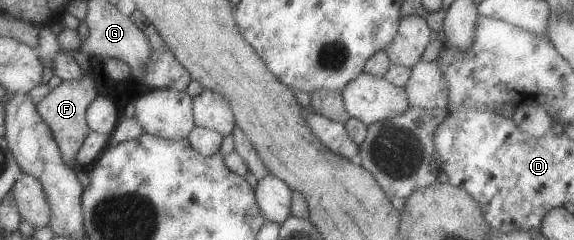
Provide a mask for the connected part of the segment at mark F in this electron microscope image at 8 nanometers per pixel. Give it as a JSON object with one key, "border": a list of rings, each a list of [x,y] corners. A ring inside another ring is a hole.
{"border":[[[75,51],[73,56],[82,65],[82,79],[76,81],[62,81],[62,83],[50,90],[50,93],[38,103],[38,113],[42,115],[44,121],[51,126],[55,133],[56,141],[59,142],[60,149],[64,155],[64,161],[68,161],[69,165],[79,167],[78,164],[73,164],[72,161],[77,161],[84,142],[87,140],[88,135],[92,132],[88,123],[87,109],[94,103],[98,97],[98,87],[94,83],[94,75],[92,74],[92,67],[90,66],[90,55]]]}

